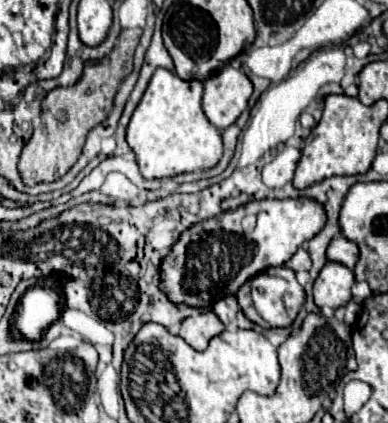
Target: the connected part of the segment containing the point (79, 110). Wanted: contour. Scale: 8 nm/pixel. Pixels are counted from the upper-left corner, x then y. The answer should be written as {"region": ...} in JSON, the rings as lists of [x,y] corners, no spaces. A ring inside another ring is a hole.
{"region":[[[124,28],[116,40],[116,46],[110,54],[106,54],[102,60],[92,60],[84,64],[82,78],[68,88],[54,88],[46,94],[42,102],[42,122],[38,128],[34,128],[32,138],[26,142],[22,156],[20,156],[20,176],[28,186],[34,186],[38,182],[52,182],[60,176],[64,176],[74,162],[78,160],[86,134],[106,120],[106,116],[112,110],[112,98],[116,94],[116,88],[122,78],[132,72],[132,56],[140,42],[142,28]],[[130,56],[130,70],[126,66],[126,60]]]}

